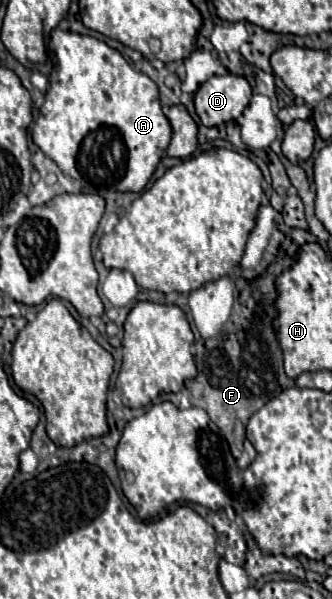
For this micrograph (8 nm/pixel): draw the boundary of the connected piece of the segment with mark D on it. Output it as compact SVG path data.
M211 76L195 92L195 112L205 126L219 126L239 118L251 100L251 86L243 76Z

